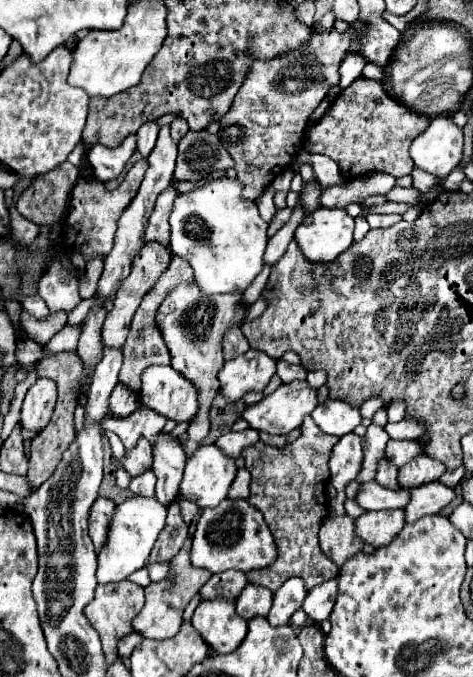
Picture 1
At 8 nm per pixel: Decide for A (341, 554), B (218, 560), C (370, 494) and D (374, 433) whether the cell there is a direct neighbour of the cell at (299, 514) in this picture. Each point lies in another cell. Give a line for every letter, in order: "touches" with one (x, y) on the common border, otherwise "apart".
A: touches (321, 546)
B: touches (271, 535)
C: apart
D: apart

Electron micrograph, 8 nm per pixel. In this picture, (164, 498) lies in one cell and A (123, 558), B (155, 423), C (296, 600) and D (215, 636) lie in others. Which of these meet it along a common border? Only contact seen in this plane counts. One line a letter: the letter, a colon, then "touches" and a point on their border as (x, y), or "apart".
A: touches (159, 502)
B: touches (155, 440)
C: apart
D: apart

